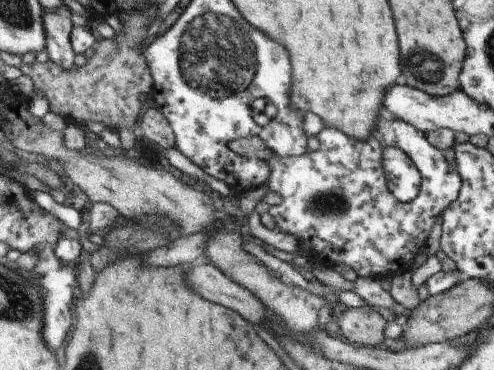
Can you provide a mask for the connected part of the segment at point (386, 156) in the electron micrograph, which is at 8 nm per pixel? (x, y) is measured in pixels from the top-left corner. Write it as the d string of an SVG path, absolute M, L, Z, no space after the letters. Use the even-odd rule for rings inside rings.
M388 145L384 148L382 160L388 188L402 202L402 182L404 182L402 172L406 172L406 180L412 182L412 172L416 172L416 168L410 162L410 156L399 146Z

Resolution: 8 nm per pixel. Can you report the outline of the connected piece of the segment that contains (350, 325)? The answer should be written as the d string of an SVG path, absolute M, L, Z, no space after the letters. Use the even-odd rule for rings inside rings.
M368 305L343 312L338 322L339 333L343 334L346 340L355 345L373 347L383 344L386 324L387 321L380 315L380 312Z

